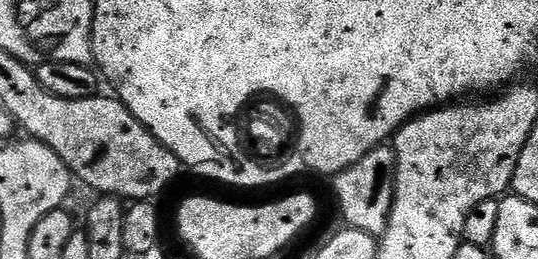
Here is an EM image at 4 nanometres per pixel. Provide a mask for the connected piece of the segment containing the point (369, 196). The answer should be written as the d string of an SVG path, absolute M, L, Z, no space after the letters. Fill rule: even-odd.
M390 145L376 146L357 164L334 175L335 198L348 227L382 236L387 230L391 205L395 199L395 152Z

